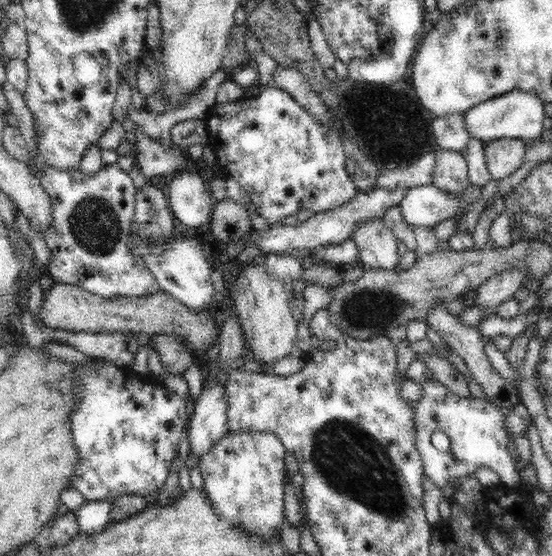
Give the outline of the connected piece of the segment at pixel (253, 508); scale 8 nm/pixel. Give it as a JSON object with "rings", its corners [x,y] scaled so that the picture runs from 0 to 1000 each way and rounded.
{"rings":[[[476,777],[411,779],[395,797],[389,797],[377,815],[364,822],[361,844],[368,856],[366,883],[397,932],[429,942],[451,964],[469,964],[473,971],[486,971],[495,964],[509,966],[513,942],[520,941],[514,926],[516,910],[516,817],[513,797],[498,781]]]}

